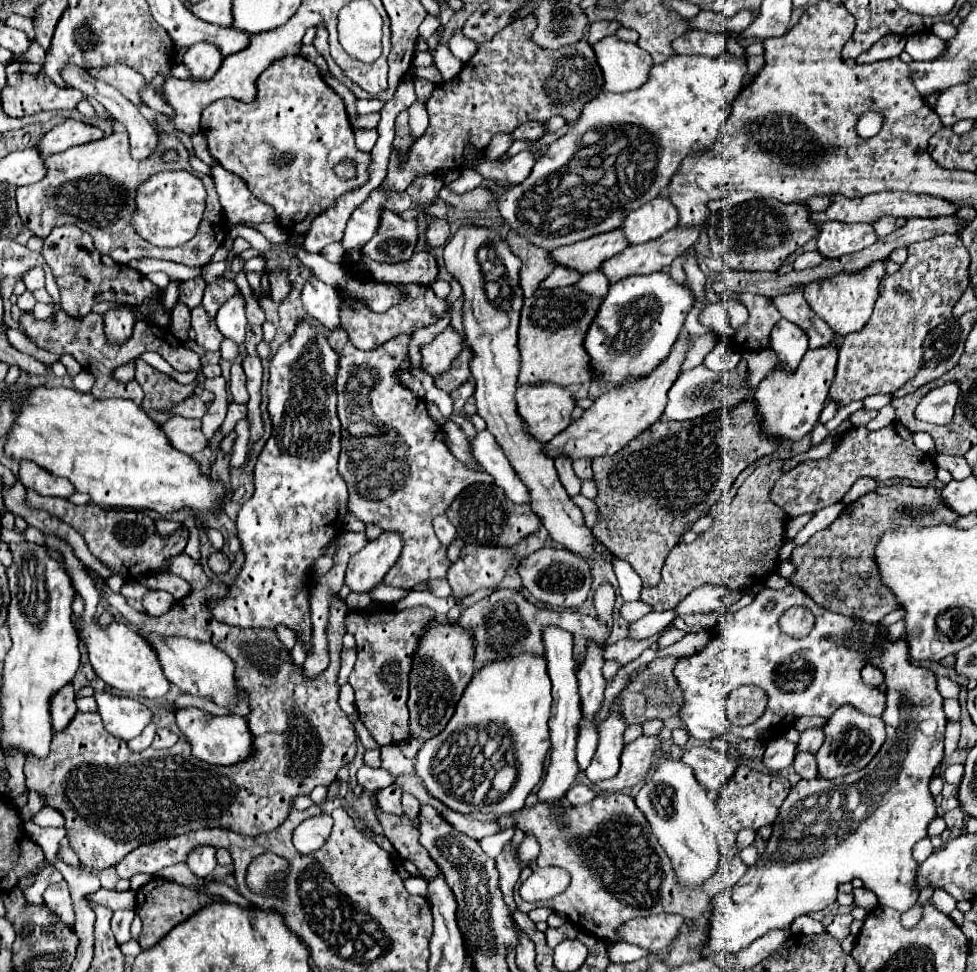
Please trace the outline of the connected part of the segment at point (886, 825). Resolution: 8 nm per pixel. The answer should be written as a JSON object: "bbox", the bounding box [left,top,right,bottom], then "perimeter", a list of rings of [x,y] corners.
{"bbox":[690,631,946,955],"perimeter":[[[884,631],[882,641],[884,655],[872,661],[872,665],[878,665],[886,673],[888,685],[888,703],[882,715],[886,723],[886,741],[882,749],[862,771],[836,779],[802,779],[792,787],[780,807],[778,819],[772,825],[774,833],[770,841],[766,841],[764,855],[756,865],[748,867],[738,883],[714,895],[710,903],[712,909],[704,915],[702,923],[690,923],[692,929],[704,927],[708,931],[704,955],[720,951],[736,953],[754,941],[754,933],[758,939],[772,929],[790,927],[790,923],[800,915],[822,911],[836,901],[836,887],[840,883],[852,881],[854,877],[862,879],[864,887],[876,893],[882,907],[892,907],[902,913],[916,903],[918,893],[914,893],[914,869],[918,869],[918,863],[912,859],[912,847],[920,839],[928,837],[928,825],[936,817],[936,805],[930,795],[928,783],[944,757],[946,717],[942,711],[942,697],[936,689],[936,679],[930,669],[910,665],[904,641],[892,643],[886,639]]]}

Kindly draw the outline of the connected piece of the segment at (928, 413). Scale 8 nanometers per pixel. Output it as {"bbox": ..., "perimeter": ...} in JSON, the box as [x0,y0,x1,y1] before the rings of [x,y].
{"bbox":[914,383,958,425],"perimeter":[[[946,383],[938,389],[932,389],[916,407],[914,417],[918,421],[948,425],[954,415],[954,405],[958,401],[958,387],[954,383]]]}

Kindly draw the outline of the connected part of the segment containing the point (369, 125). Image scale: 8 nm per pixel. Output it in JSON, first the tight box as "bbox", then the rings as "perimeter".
{"bbox":[352,113,380,129],"perimeter":[[[368,113],[368,115],[358,115],[356,119],[352,119],[352,127],[354,129],[374,129],[380,121],[380,113]]]}

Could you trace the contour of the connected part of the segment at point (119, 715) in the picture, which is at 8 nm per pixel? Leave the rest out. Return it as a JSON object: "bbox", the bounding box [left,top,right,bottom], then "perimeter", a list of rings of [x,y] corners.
{"bbox":[94,693,152,741],"perimeter":[[[94,693],[98,703],[98,713],[104,721],[104,727],[114,735],[126,741],[138,737],[142,729],[152,721],[152,711],[130,697],[118,697],[110,693]]]}

